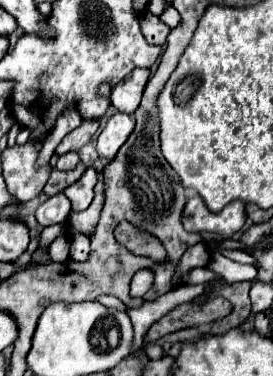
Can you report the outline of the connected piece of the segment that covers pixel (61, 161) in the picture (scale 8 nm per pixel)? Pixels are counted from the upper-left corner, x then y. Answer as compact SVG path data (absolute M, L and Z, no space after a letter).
M66 152L64 156L58 158L56 168L58 168L58 170L74 170L78 162L80 162L80 156L78 156L76 152Z

